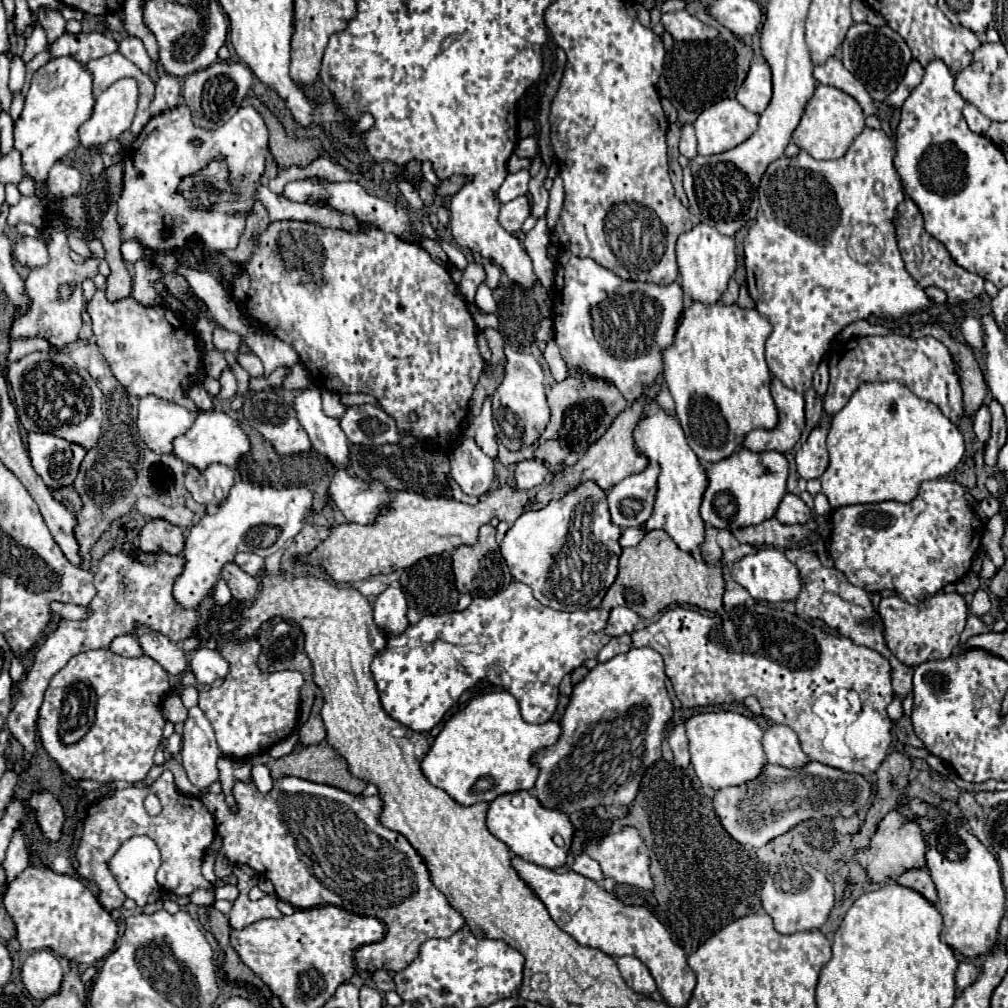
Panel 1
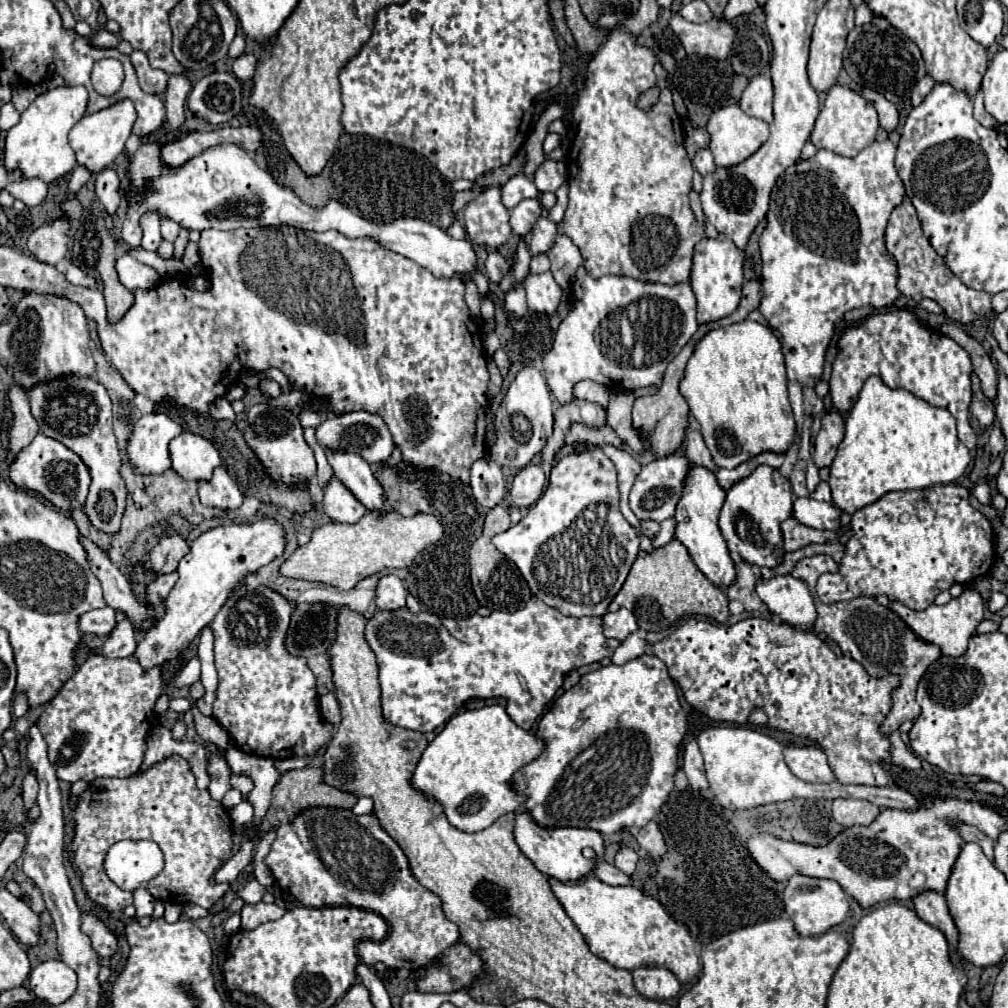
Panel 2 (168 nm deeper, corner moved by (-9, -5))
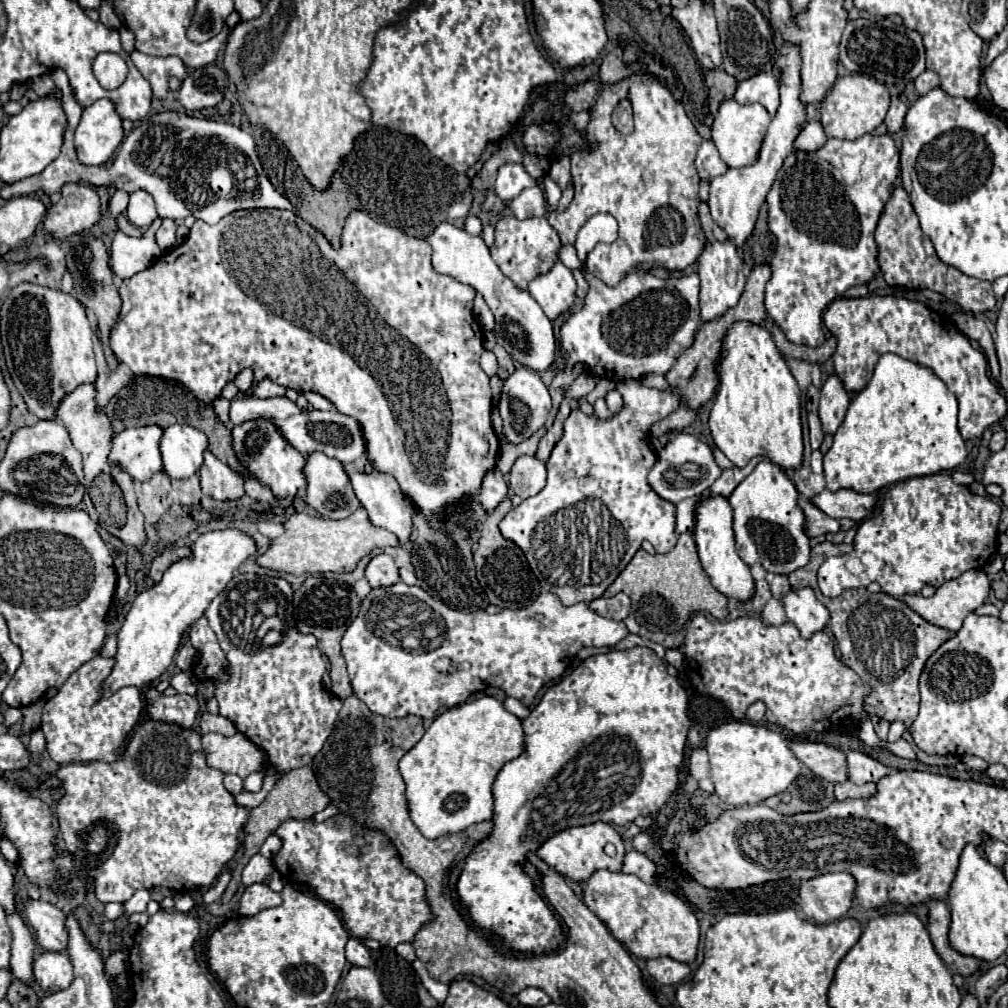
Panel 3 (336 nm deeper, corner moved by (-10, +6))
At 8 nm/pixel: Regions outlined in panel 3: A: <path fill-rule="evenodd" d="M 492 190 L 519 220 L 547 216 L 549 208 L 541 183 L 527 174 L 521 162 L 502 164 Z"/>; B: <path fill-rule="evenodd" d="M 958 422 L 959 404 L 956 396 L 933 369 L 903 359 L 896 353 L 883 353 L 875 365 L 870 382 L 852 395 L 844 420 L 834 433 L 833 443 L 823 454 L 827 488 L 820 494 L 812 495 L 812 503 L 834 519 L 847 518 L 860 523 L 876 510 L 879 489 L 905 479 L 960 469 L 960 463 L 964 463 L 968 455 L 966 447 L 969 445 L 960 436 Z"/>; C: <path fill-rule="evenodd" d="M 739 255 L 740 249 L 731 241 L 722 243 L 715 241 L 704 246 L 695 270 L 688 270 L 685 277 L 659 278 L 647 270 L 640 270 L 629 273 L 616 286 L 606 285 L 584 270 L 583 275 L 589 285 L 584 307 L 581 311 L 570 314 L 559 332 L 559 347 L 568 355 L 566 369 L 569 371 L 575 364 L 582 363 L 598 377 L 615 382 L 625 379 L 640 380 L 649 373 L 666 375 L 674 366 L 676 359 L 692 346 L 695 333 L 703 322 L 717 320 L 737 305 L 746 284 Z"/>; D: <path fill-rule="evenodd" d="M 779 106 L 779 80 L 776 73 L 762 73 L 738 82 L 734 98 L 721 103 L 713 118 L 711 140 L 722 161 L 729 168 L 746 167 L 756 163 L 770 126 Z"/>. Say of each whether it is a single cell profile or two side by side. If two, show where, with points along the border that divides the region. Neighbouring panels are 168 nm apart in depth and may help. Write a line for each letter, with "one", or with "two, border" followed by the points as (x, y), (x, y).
A: two, border (538, 183), (524, 188), (506, 205)
B: two, border (827, 488), (832, 491), (842, 488), (853, 488), (862, 492), (877, 491)
C: two, border (695, 269), (700, 282), (698, 286), (698, 313), (702, 322)
D: two, border (733, 100), (739, 104), (759, 102), (771, 116)

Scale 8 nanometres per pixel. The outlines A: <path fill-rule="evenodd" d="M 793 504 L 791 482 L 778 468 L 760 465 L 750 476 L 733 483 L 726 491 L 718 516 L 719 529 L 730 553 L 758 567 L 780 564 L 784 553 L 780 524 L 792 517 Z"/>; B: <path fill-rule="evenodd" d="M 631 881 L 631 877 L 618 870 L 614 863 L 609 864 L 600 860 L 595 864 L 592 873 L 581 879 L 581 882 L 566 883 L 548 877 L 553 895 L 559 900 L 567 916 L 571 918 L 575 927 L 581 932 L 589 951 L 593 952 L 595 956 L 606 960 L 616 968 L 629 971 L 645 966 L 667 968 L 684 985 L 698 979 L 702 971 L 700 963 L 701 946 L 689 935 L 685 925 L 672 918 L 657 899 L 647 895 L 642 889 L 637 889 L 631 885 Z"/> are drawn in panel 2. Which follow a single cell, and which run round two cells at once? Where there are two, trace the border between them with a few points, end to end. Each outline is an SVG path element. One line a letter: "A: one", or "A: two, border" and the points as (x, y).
A: one
B: two, border (591, 874), (611, 885), (630, 885)

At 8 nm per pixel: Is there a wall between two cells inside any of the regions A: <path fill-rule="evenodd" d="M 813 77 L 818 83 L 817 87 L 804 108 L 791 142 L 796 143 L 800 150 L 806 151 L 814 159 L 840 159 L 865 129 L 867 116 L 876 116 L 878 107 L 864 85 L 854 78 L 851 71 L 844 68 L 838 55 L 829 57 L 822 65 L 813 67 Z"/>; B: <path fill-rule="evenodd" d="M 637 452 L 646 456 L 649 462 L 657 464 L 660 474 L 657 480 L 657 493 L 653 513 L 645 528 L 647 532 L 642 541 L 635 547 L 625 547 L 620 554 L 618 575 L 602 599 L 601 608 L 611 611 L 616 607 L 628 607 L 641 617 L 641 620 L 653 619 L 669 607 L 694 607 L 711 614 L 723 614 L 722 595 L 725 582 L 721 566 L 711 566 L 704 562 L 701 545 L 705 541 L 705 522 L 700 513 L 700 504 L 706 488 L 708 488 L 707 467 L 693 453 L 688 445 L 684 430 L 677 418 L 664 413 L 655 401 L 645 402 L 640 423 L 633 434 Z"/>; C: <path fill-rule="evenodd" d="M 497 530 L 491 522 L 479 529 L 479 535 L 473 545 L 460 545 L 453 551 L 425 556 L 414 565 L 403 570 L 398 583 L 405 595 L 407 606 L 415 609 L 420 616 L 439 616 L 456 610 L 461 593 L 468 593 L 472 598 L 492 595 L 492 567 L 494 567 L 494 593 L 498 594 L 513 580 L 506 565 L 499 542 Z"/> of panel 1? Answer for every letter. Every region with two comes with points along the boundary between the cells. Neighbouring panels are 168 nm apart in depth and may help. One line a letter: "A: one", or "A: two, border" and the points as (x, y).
A: two, border (818, 83), (829, 84), (847, 92), (867, 115)
B: two, border (647, 531), (652, 529), (663, 530), (685, 552), (699, 553)
C: two, border (452, 551), (451, 566), (454, 584), (460, 593)

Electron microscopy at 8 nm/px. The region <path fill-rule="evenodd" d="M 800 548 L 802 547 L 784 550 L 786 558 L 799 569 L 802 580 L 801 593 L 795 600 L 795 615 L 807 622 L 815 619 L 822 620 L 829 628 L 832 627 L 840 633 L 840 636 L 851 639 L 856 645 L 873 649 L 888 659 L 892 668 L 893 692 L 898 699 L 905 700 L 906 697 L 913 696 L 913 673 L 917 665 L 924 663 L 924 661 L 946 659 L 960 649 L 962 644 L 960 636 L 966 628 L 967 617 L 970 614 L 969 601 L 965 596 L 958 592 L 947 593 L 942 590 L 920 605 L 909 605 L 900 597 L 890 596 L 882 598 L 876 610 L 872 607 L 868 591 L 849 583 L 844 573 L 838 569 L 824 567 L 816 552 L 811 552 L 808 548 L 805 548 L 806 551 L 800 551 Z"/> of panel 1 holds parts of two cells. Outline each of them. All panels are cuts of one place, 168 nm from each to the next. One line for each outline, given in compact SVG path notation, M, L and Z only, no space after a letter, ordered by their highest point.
M800 546L784 550L786 558L799 569L802 580L801 593L795 600L795 615L809 622L815 619L822 620L829 628L835 629L840 636L851 639L856 645L868 647L877 651L888 659L892 668L892 683L894 696L900 700L913 696L914 667L902 663L898 657L888 649L884 637L884 622L880 612L872 607L870 594L862 587L852 585L846 576L836 568L822 565L816 552L800 551Z
M939 591L920 605L909 605L900 597L882 598L878 612L884 622L884 637L888 649L909 667L924 661L946 659L960 649L960 636L966 628L970 610L968 599L958 592Z

